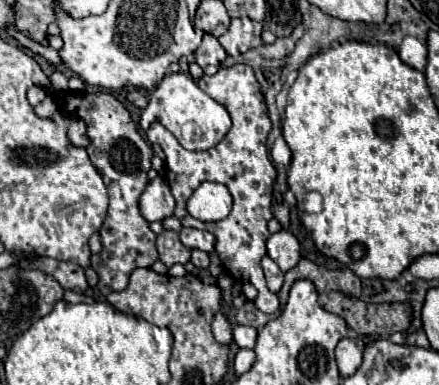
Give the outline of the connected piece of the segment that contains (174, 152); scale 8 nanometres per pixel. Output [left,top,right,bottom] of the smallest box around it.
[148,65,278,313]

